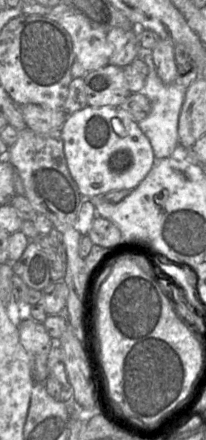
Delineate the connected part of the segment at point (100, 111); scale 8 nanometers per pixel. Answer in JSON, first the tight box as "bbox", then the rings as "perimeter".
{"bbox":[61,105,156,199],"perimeter":[[[88,105],[67,116],[61,136],[69,172],[85,199],[102,198],[111,191],[135,189],[156,162],[150,141],[138,122],[119,107]]]}

